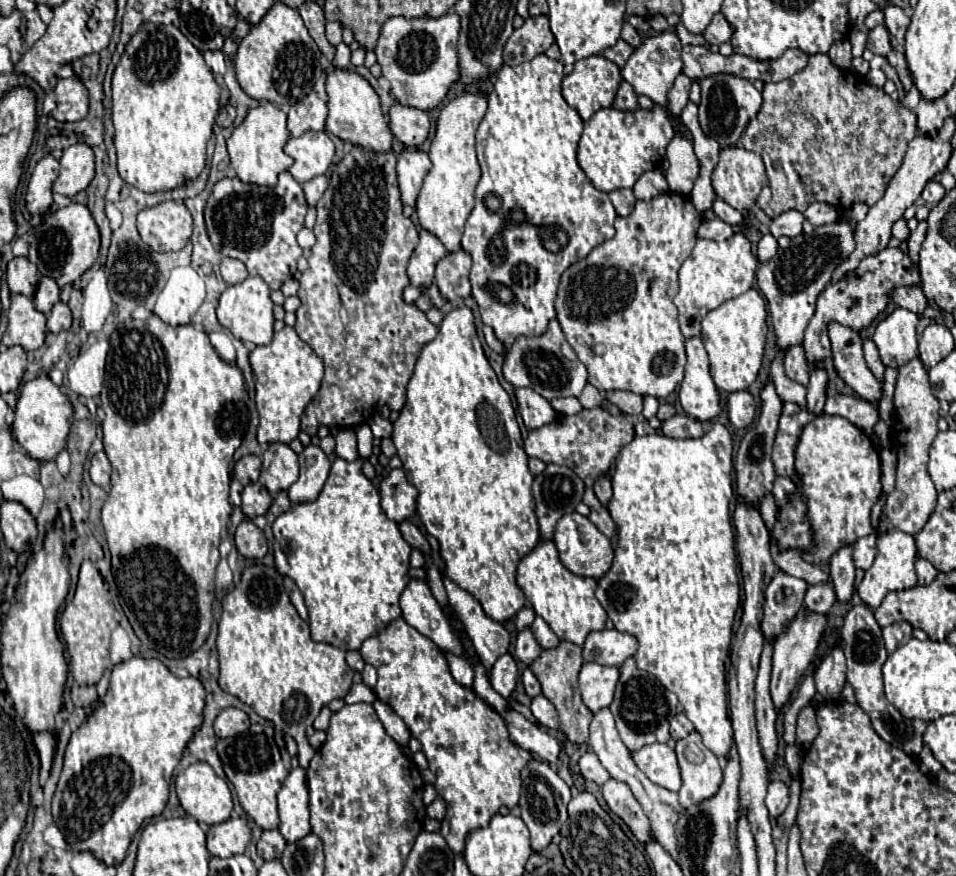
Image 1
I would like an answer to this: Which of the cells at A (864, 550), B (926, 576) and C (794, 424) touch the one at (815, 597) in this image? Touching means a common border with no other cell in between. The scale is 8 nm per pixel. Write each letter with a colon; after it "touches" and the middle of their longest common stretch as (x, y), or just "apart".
A: apart
B: apart
C: apart

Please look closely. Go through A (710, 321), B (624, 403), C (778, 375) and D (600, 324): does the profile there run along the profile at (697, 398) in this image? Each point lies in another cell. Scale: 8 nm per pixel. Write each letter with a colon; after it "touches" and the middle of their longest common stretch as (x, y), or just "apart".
A: touches (708, 364)
B: apart
C: apart
D: touches (684, 366)

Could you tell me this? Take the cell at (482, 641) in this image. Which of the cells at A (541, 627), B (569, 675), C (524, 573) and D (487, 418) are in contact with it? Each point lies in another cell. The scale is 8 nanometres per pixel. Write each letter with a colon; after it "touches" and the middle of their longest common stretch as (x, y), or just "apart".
A: apart
B: apart
C: apart
D: touches (475, 600)

